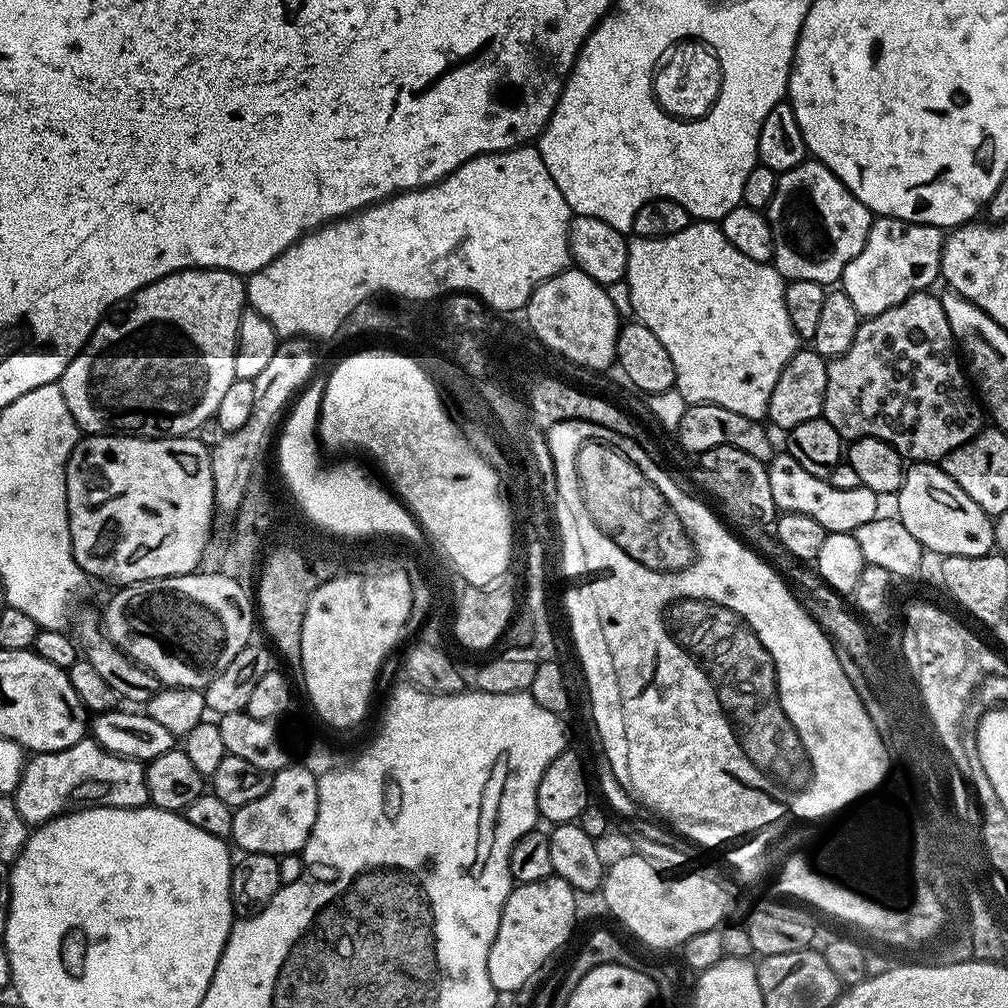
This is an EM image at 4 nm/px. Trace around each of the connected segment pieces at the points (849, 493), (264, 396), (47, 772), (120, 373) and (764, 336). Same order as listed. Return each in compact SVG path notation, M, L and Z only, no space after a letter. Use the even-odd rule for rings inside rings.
M780 450L767 461L770 478L770 494L774 494L774 502L780 512L807 514L814 522L823 526L825 533L850 532L855 534L858 526L877 519L881 511L881 497L874 490L855 488L854 490L838 490L838 486L830 486L822 476L810 474L787 450Z
M288 338L277 343L274 358L270 358L268 365L262 369L262 374L258 374L258 378L251 381L252 409L249 410L244 425L233 436L222 437L216 448L214 444L211 449L210 474L214 478L216 506L221 513L224 511L234 514L238 510L246 494L246 486L250 486L252 477L257 475L259 468L256 467L268 448L268 439L272 436L272 427L275 426L276 419L278 424L293 397L313 379L312 371L316 368L316 356L308 344L311 343L304 338Z
M85 738L74 746L57 752L37 752L24 765L24 772L14 793L18 814L30 826L39 826L50 822L55 816L62 816L85 806L102 808L143 808L148 804L146 790L145 765L118 754L110 754L97 740Z
M185 268L182 272L171 272L168 276L156 280L152 284L146 285L132 296L128 296L125 300L120 301L105 315L104 319L100 321L100 325L92 331L92 336L89 338L87 344L80 349L74 359L66 366L66 370L59 378L60 389L62 390L62 398L66 398L66 406L70 406L70 414L76 419L76 425L88 434L131 434L133 436L142 436L145 438L163 438L166 436L192 436L216 411L220 408L220 403L228 396L228 391L231 390L232 384L237 383L236 375L234 374L234 354L236 353L236 335L238 334L238 326L240 325L240 316L246 310L246 284L237 273L227 272L221 268Z
M696 220L686 226L686 230L678 230L678 234L670 234L666 238L632 238L628 240L628 300L632 303L632 312L639 323L644 324L666 346L666 354L674 362L676 371L675 389L682 394L688 404L713 404L726 406L726 410L735 410L738 414L746 414L746 418L763 421L768 415L770 394L774 390L774 382L778 382L778 374L790 362L790 358L798 351L798 337L794 326L790 326L790 314L786 314L784 301L784 285L786 281L776 269L775 263L754 262L754 258L746 258L730 242L726 242L726 234L722 234L719 223L710 220Z

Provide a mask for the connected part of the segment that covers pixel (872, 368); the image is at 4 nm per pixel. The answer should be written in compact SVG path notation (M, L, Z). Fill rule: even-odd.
M928 290L915 292L898 306L861 319L850 350L828 361L822 419L838 430L841 440L882 439L895 447L905 461L940 462L946 454L974 439L985 427L986 416L962 367L962 356L950 330L946 310L942 310L939 295L932 294Z

